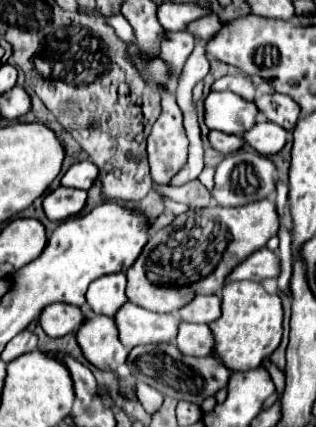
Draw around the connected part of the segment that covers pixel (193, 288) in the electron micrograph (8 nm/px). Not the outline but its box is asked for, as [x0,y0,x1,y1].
[127,201,279,313]

